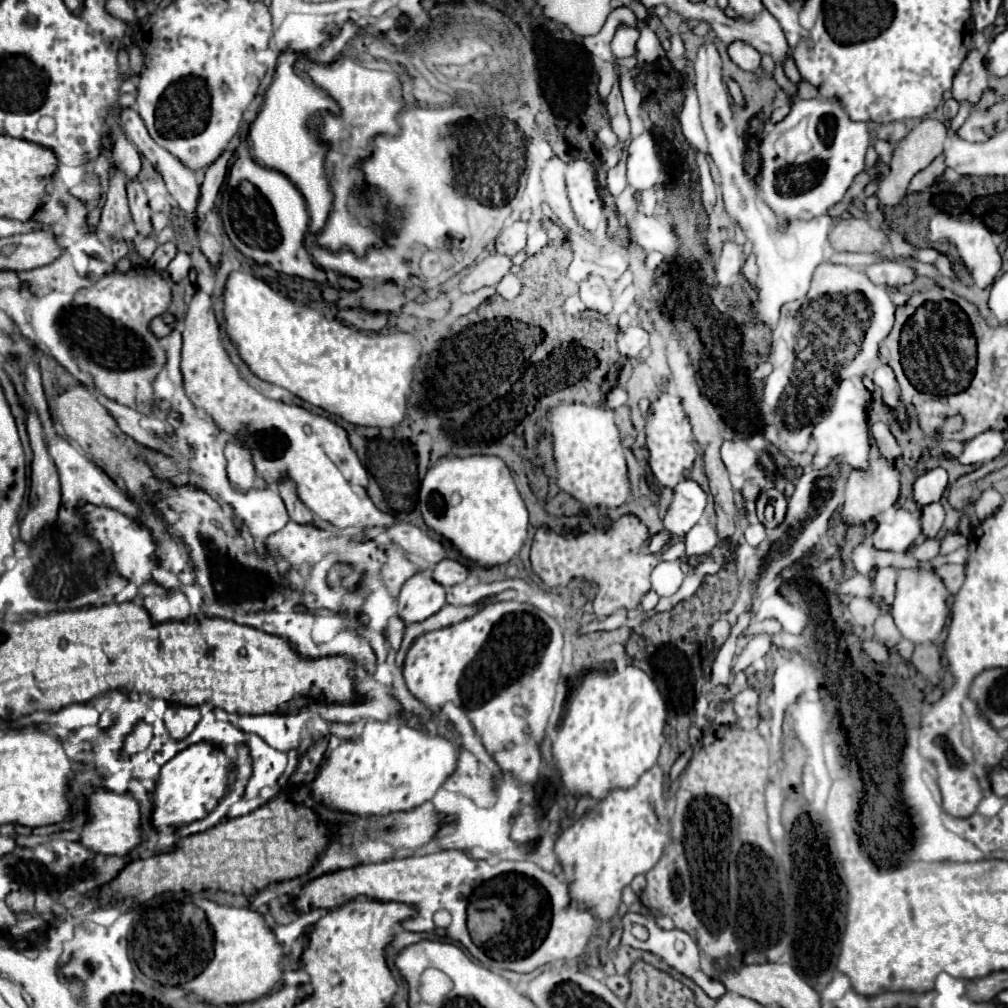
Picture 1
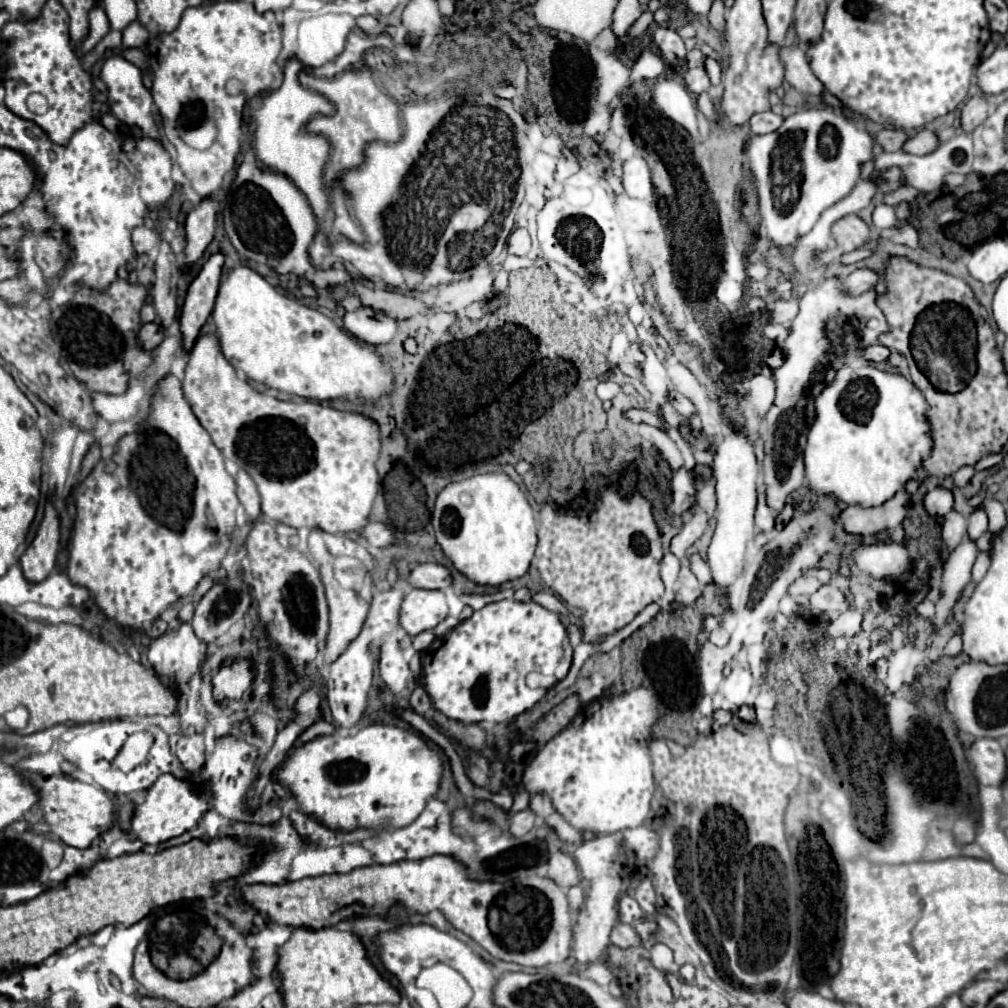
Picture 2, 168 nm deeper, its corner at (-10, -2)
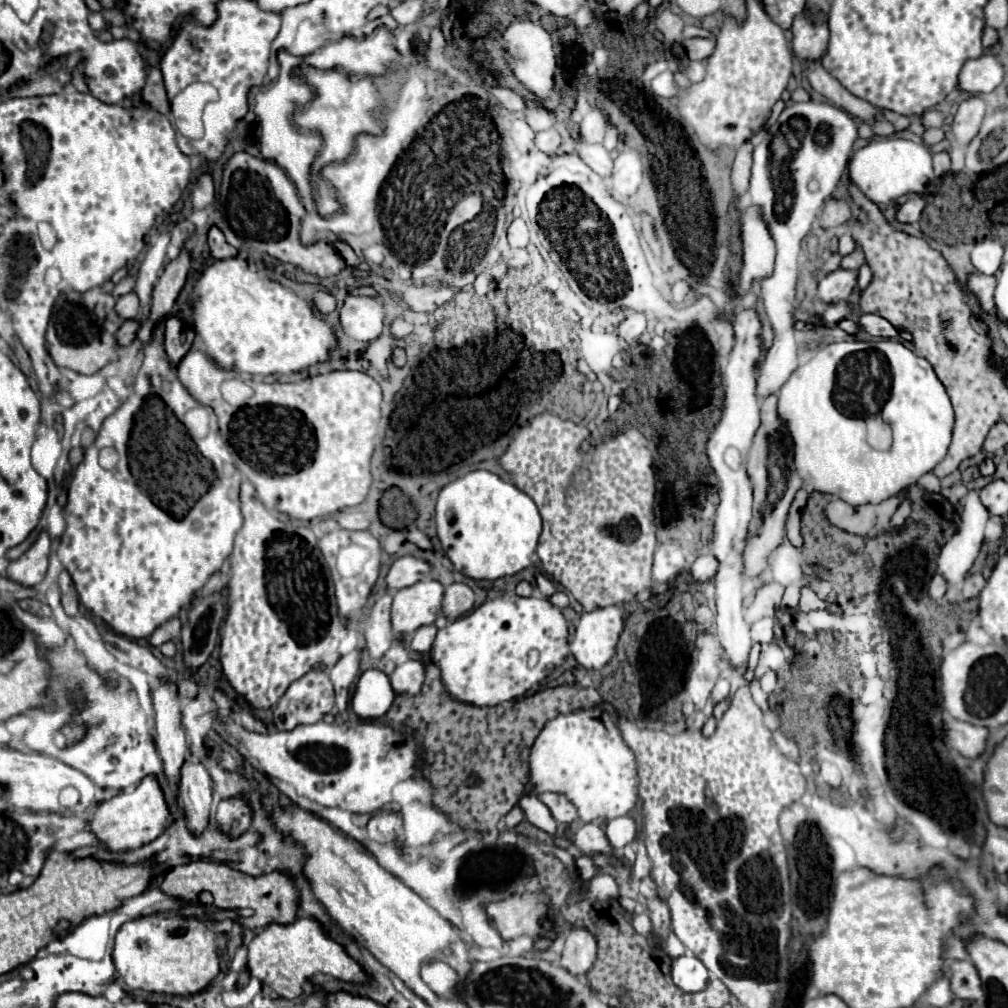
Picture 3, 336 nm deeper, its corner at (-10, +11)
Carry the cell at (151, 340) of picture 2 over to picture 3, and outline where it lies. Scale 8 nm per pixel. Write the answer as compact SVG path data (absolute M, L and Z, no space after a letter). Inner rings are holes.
M126 320L126 322L118 328L118 334L116 334L118 346L128 346L128 344L136 338L138 328L140 328L140 324L138 324L136 320Z

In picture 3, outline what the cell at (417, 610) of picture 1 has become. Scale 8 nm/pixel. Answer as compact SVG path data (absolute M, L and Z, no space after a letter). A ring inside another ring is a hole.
M416 582L414 586L402 588L394 594L390 618L394 634L412 634L422 626L430 626L442 614L442 594L444 586L440 584L440 594L434 600L432 582Z

